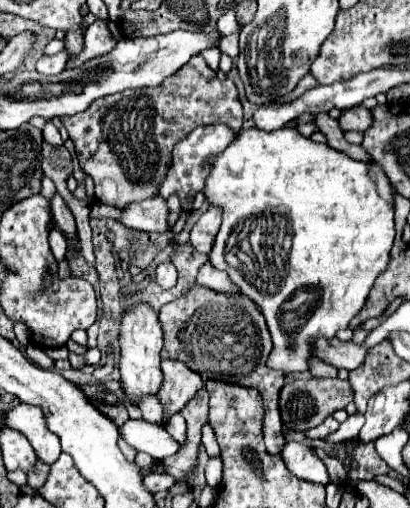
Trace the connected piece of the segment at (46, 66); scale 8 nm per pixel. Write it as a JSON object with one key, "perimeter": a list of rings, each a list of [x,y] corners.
{"perimeter":[[[66,48],[54,56],[42,56],[36,64],[36,70],[42,74],[60,74],[64,70],[68,58],[70,58],[70,54],[66,54]]]}

